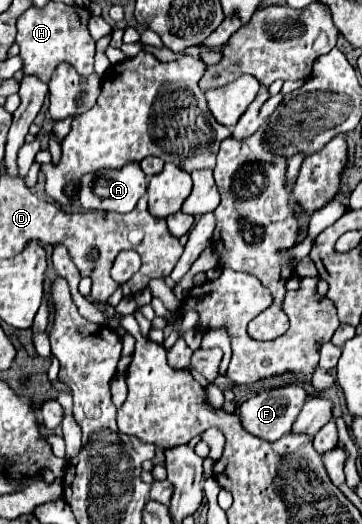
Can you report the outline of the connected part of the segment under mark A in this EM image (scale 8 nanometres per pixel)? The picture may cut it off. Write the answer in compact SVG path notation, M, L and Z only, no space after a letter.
M127 162L119 170L97 170L91 174L85 174L75 186L67 184L63 190L67 196L77 196L77 202L83 210L105 210L105 212L119 212L127 214L135 208L139 198L147 192L147 180L139 166L139 162Z

